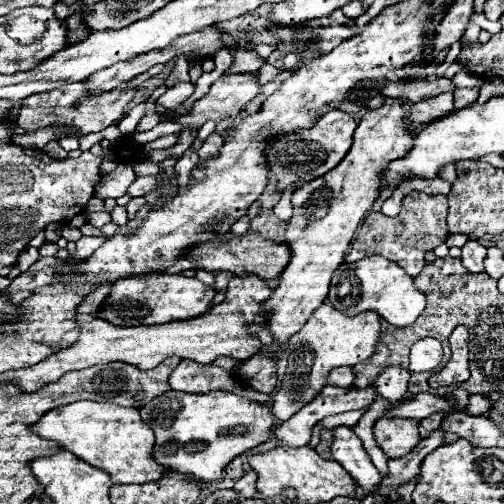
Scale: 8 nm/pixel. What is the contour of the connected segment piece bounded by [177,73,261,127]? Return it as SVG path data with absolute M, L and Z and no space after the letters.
M225 73L211 85L211 91L177 121L185 127L201 127L209 119L219 123L225 117L237 117L259 91L261 85L253 73Z

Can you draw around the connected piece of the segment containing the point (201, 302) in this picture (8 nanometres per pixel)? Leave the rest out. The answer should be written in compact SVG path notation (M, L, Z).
M163 273L163 275L147 275L143 279L123 279L123 283L115 283L111 295L107 297L107 305L99 313L99 317L115 325L163 325L171 321L185 321L185 319L195 319L199 315L205 315L213 305L213 297L215 297L215 287L205 285L195 277L189 279L185 275Z

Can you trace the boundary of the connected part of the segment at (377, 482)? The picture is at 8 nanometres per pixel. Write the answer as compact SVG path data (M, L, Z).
M337 427L333 429L333 433L333 459L341 463L367 493L375 493L381 487L381 475L367 451L363 449L361 439L349 427Z

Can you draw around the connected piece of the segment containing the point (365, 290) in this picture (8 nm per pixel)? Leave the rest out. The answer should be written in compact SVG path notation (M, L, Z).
M373 255L355 263L343 263L331 279L327 299L343 315L353 317L363 311L375 311L393 327L413 325L425 309L425 293L415 289L413 279L397 263L391 263L381 255Z

